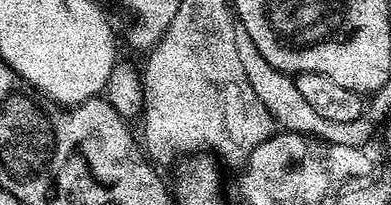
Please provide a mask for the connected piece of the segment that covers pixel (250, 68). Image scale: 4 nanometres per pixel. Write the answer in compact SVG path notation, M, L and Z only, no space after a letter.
M236 27L235 41L237 42L237 58L241 58L241 66L245 69L245 78L249 78L249 86L253 86L253 94L257 94L257 98L261 98L261 106L265 106L265 110L269 110L269 114L282 131L300 132L305 137L328 144L353 146L362 150L368 147L369 141L363 137L363 127L368 123L366 119L360 118L338 124L335 121L327 121L325 118L318 117L316 111L297 92L294 79L288 73L269 66L269 62L265 62L265 58L261 58L261 54L253 46L249 34L245 34L243 28Z

